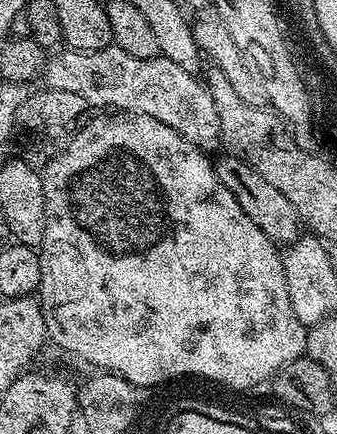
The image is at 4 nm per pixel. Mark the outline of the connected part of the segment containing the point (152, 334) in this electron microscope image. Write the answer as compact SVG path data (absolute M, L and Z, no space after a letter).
M133 111L100 113L97 115L100 115L97 119L89 118L81 126L80 130L76 132L75 137L70 140L68 146L42 168L44 196L46 197L46 233L44 234L44 240L40 242L38 248L40 264L42 265L42 281L40 282L38 292L38 302L46 321L48 339L51 342L56 342L62 350L69 351L72 355L77 355L82 362L89 363L92 369L120 375L134 385L150 385L156 380L164 379L165 376L173 375L175 372L193 371L204 372L204 375L218 373L228 377L230 382L235 384L236 387L241 387L242 382L246 378L263 378L263 375L270 371L271 366L278 361L290 361L293 363L296 359L301 358L308 349L308 327L302 321L298 321L298 317L294 313L294 305L290 305L290 289L286 285L286 273L284 272L284 261L281 252L278 250L277 244L272 243L270 237L266 237L266 233L262 233L262 229L258 229L258 225L254 225L254 221L250 221L250 217L246 217L246 212L242 210L242 205L238 205L238 201L234 201L234 193L230 193L230 189L226 189L226 185L222 185L222 181L218 181L213 160L211 158L208 160L204 156L207 154L201 148L195 147L190 141L186 141L186 137L182 137L177 131L170 129L170 125L162 125L162 121L154 121L154 117L146 117Z

